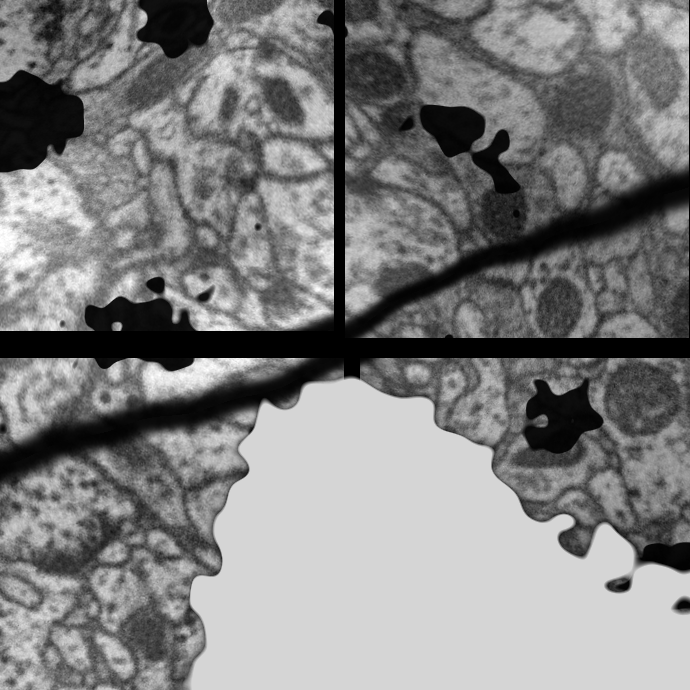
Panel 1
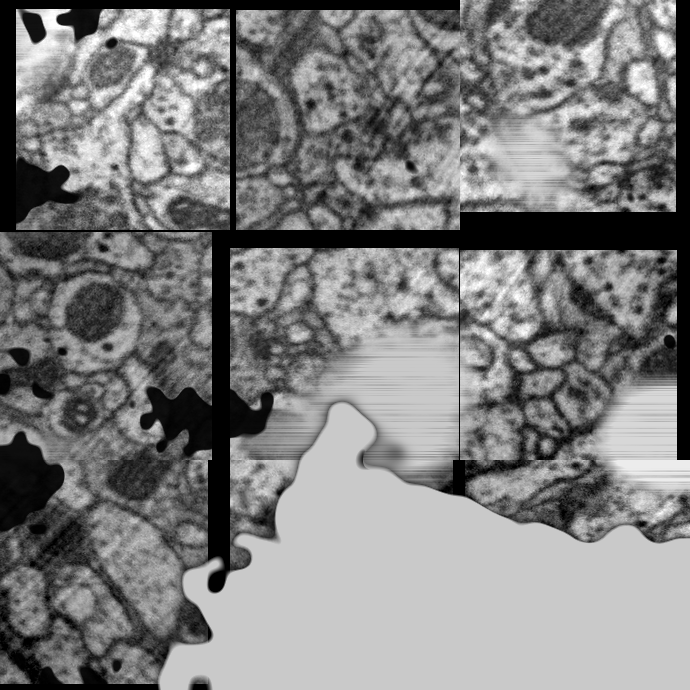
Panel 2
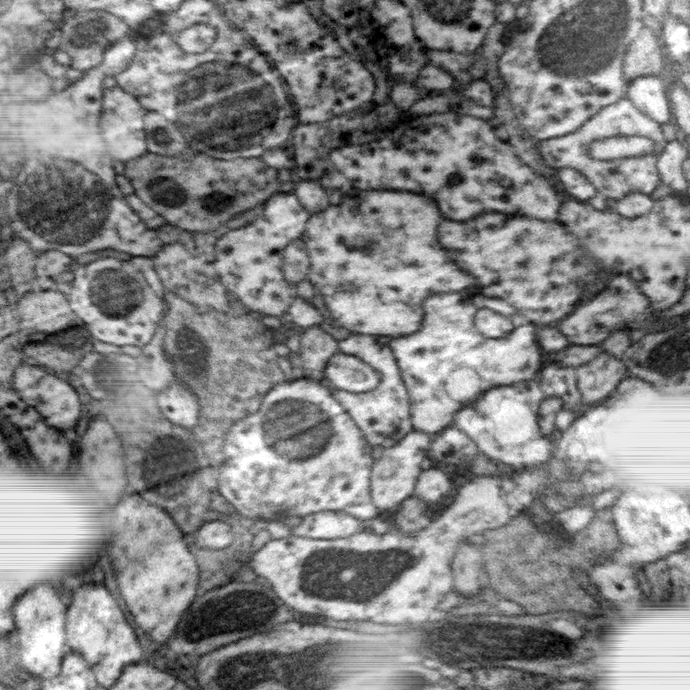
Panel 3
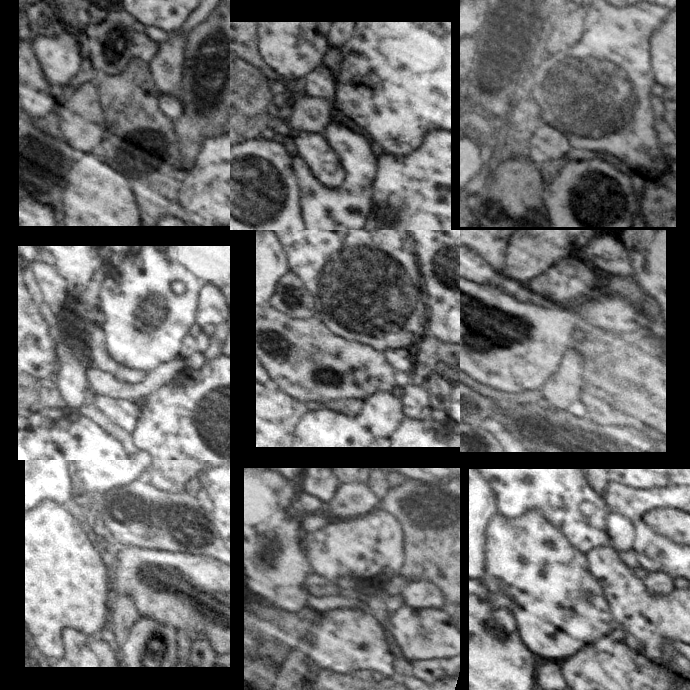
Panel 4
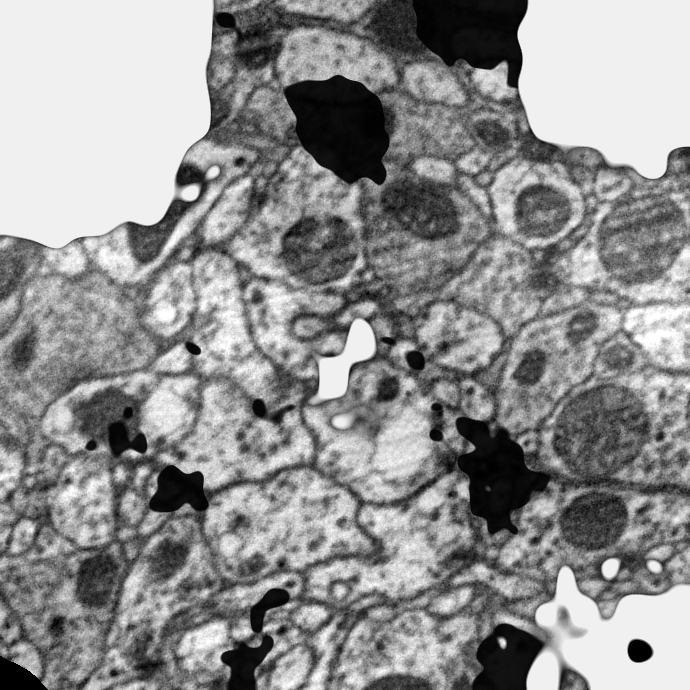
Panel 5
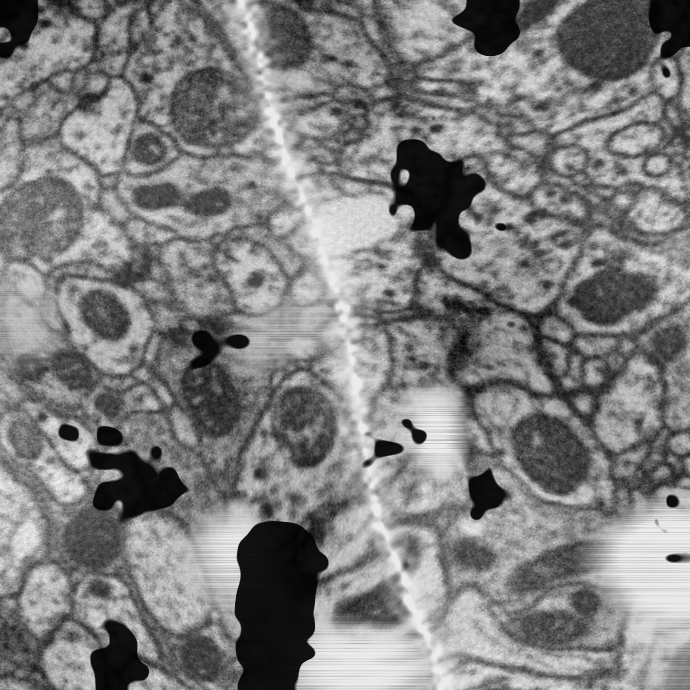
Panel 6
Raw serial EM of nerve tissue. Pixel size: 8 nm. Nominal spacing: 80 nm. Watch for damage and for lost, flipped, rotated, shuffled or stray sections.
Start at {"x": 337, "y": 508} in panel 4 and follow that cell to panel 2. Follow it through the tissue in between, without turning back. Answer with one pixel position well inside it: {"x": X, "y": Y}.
{"x": 584, "y": 398}

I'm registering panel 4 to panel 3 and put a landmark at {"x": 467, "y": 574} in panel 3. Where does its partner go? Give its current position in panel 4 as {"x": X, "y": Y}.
{"x": 565, "y": 365}

